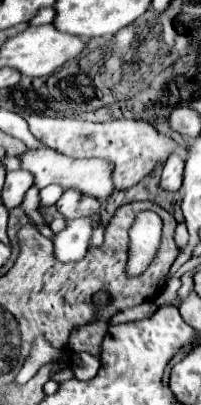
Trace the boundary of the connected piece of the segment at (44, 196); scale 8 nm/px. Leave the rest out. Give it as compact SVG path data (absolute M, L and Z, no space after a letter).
M49 186L49 188L43 188L41 190L41 204L43 206L51 206L51 204L57 204L57 200L61 198L61 188L57 186Z

